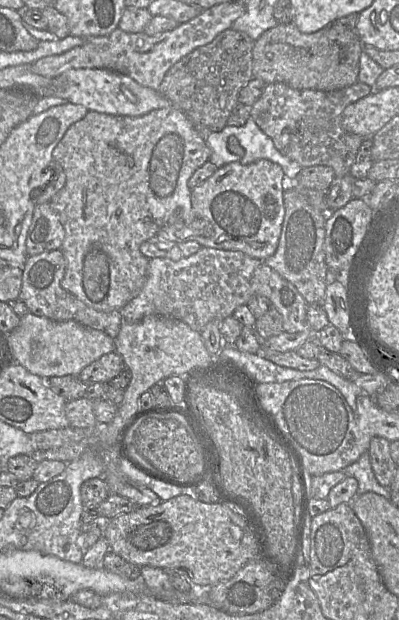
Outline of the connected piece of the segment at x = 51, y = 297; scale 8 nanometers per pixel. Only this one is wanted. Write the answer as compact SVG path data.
M60 249L28 256L23 267L19 299L26 304L29 311L34 315L47 317L54 321L74 320L90 328L102 331L115 339L123 323L120 311L97 311L64 290L61 281L65 274L65 267L66 261Z

